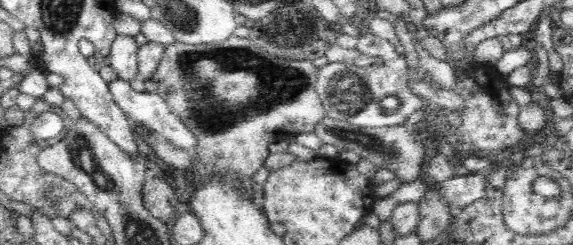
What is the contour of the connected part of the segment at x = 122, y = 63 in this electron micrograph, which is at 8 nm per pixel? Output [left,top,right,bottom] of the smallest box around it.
[108,35,140,81]

